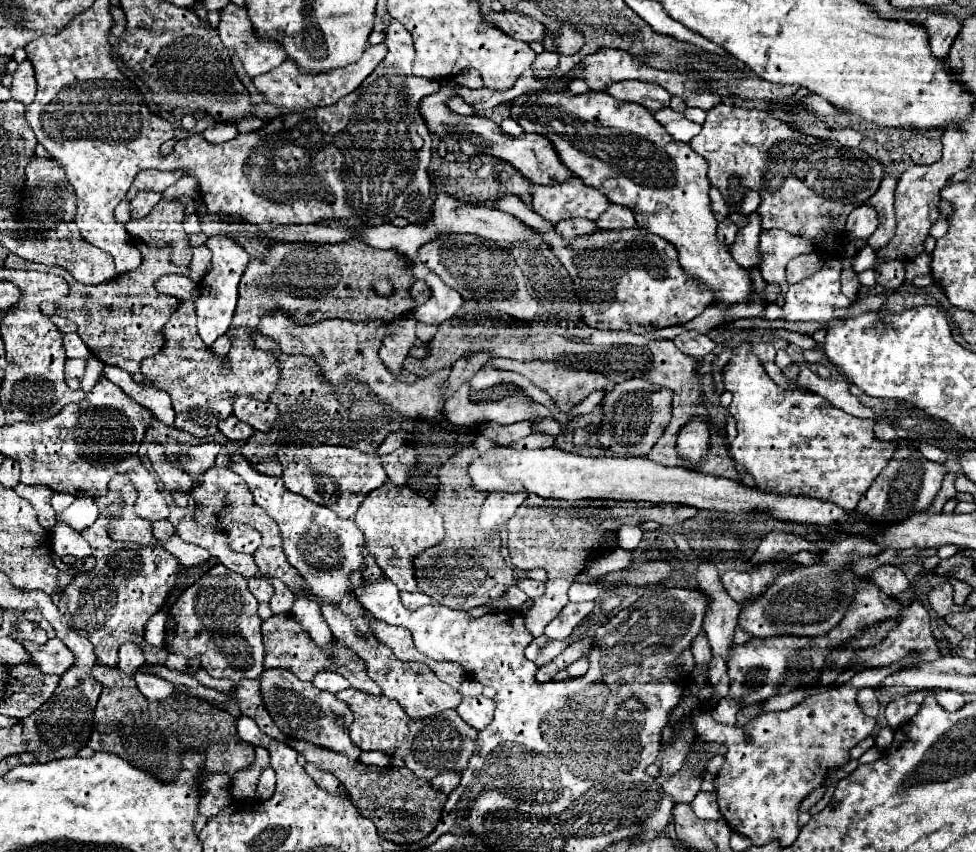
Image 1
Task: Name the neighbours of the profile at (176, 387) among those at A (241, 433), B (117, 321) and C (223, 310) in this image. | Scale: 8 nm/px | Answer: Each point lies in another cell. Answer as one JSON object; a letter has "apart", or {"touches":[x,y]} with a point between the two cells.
{"A":{"touches":[222,419]},"B":{"touches":[158,350]},"C":{"touches":[199,335]}}

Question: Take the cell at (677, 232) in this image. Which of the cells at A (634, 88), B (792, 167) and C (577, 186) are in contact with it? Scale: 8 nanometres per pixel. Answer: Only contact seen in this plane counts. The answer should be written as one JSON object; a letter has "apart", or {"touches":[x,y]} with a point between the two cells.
{"A":{"touches":[629,101]},"B":{"touches":[706,163]},"C":{"touches":[593,187]}}

